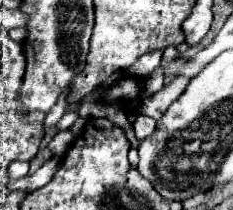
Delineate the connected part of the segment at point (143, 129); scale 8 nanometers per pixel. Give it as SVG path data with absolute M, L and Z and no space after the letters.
M138 114L134 120L134 130L136 130L136 138L144 140L146 136L150 136L156 130L156 120L144 114Z

